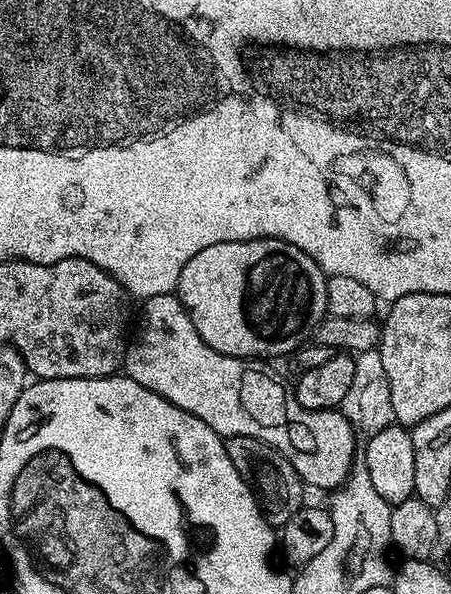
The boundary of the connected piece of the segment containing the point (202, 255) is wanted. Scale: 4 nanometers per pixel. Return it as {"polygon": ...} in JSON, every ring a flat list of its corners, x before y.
{"polygon":[[245,239,208,245,192,261,183,265,176,292,186,307,196,333,212,349,237,359,270,361,273,355,289,356,317,332,318,324,327,318,327,274,304,253,283,239]]}

